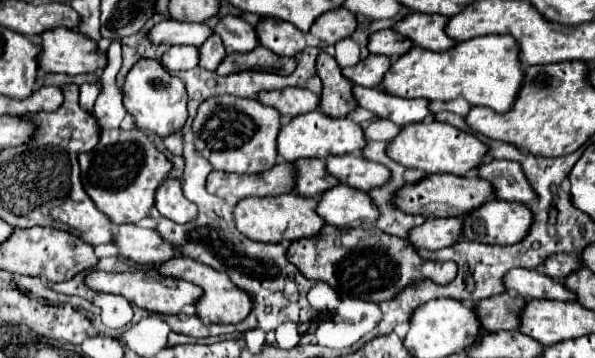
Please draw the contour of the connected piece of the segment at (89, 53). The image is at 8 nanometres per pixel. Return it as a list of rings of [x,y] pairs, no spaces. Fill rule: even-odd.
[[[66,27],[46,31],[40,45],[42,53],[38,63],[46,73],[96,73],[108,65],[108,55],[98,51],[96,41]]]

